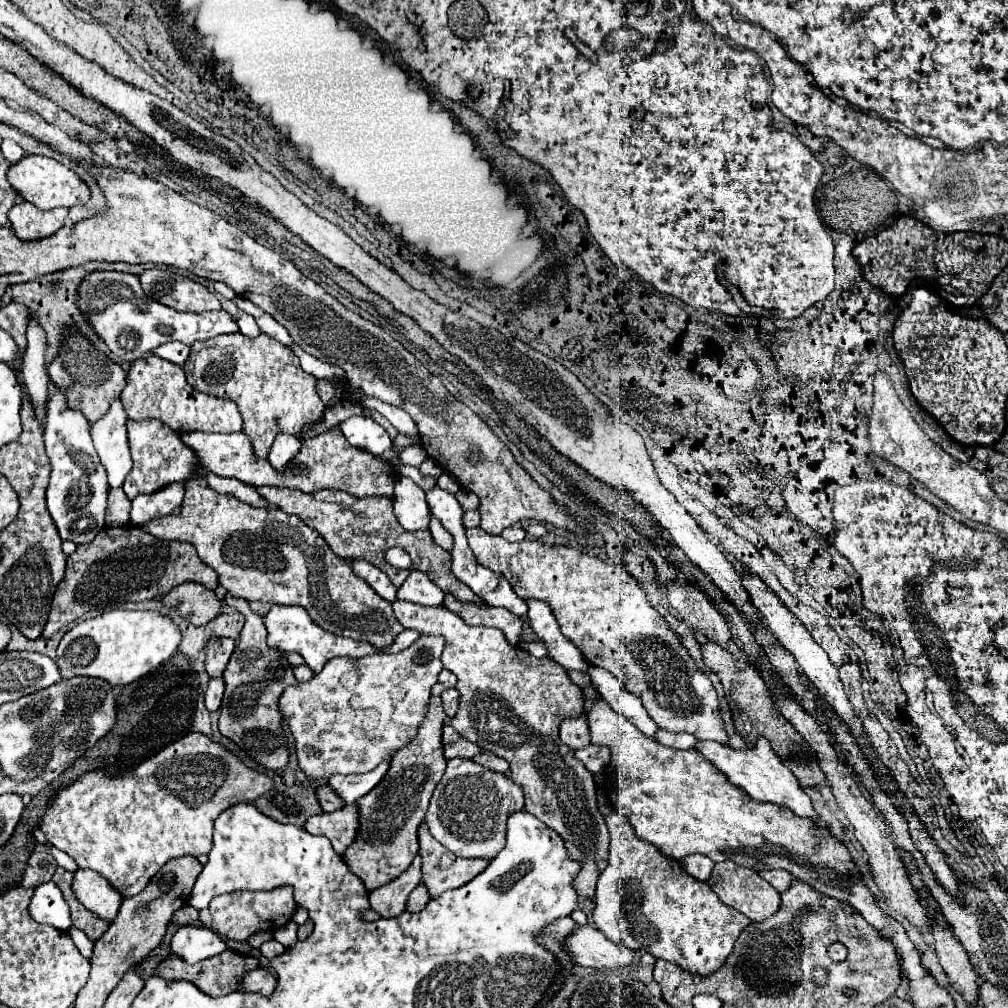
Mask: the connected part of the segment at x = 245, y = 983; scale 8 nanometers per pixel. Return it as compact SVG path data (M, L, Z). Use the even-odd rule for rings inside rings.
M254 969L242 977L242 983L238 989L246 993L260 993L264 997L270 997L274 987L276 987L274 975L270 975L266 969Z

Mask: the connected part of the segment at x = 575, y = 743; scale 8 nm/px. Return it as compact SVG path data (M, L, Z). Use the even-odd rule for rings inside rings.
M582 711L578 717L568 717L560 723L560 739L572 749L582 749L590 743L590 733L586 727L586 711Z

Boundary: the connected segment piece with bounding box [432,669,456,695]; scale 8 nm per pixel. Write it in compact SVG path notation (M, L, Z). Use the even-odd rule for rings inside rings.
M442 669L440 677L438 677L438 683L432 687L432 695L440 695L444 689L450 689L454 685L456 685L456 675L446 671L446 669Z

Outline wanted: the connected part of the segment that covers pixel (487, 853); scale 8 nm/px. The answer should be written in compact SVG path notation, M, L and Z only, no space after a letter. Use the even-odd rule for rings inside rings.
M456 757L456 759L448 761L446 773L434 789L434 795L430 799L430 807L426 813L426 823L428 823L434 839L438 839L454 855L494 859L500 853L500 849L504 847L508 817L516 811L522 811L522 809L524 809L522 789L510 777L506 777L504 773L490 773L482 765L474 763L472 759L458 759Z

